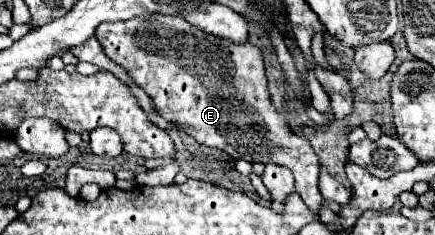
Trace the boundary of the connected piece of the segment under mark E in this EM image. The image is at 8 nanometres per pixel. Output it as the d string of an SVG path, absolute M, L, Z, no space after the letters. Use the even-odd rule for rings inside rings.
M139 16L127 22L105 22L95 32L97 40L101 42L105 54L121 64L129 76L153 98L155 106L159 108L161 116L169 122L177 122L183 130L195 138L203 146L219 148L227 152L233 160L245 158L249 162L275 162L287 166L295 176L295 190L303 198L305 206L319 218L319 210L323 208L323 198L317 186L319 180L319 162L305 138L295 136L285 118L279 116L269 100L267 92L267 78L263 68L263 54L253 44L235 44L225 42L213 34L199 30L197 26L189 24L185 18L179 16Z

